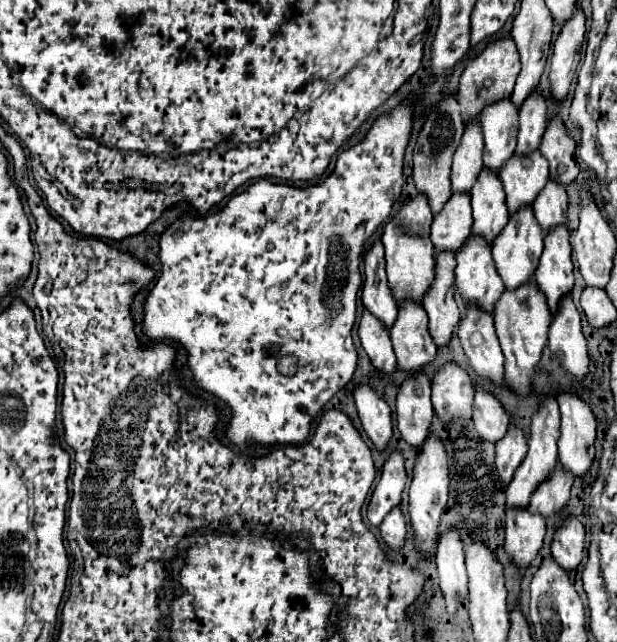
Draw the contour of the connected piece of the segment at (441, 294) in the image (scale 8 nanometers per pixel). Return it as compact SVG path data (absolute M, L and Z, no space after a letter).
M437 253L435 255L435 281L423 299L423 309L429 315L429 333L437 347L447 347L453 331L459 323L459 309L455 305L455 255Z

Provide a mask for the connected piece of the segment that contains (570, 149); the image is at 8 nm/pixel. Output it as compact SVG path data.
M559 117L549 121L539 151L549 161L551 181L567 187L577 179L579 165L575 161L575 141L567 135L565 125Z

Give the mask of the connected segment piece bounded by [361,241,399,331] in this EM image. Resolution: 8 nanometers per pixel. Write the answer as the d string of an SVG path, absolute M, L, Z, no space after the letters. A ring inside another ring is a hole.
M375 241L375 245L365 255L365 283L363 283L361 301L363 301L365 309L371 315L375 315L387 331L389 331L389 327L393 327L399 307L387 287L381 241Z

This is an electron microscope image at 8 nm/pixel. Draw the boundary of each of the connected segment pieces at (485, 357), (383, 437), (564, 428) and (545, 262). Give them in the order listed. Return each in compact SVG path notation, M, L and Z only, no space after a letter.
M469 307L457 333L465 355L469 357L471 369L479 377L489 379L495 385L503 385L503 353L495 335L493 317Z
M365 385L355 389L355 405L367 437L371 439L377 451L385 451L393 437L389 405Z
M573 393L557 397L561 407L561 439L559 439L559 461L575 477L585 477L595 459L595 417L591 407Z
M565 225L553 227L545 235L545 249L535 271L539 291L545 295L551 313L559 309L563 297L573 289L573 261L569 245L569 229Z

